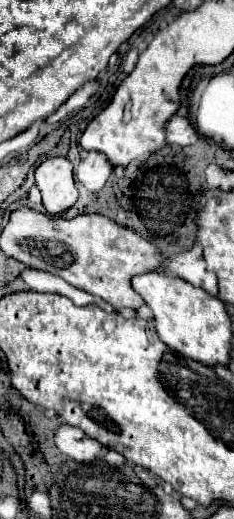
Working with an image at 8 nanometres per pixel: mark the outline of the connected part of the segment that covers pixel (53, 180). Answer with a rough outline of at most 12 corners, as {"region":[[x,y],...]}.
{"region":[[47,157],[35,181],[47,213],[57,215],[77,201],[73,165]]}

